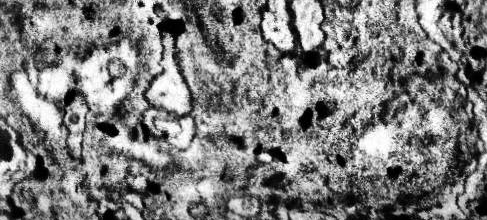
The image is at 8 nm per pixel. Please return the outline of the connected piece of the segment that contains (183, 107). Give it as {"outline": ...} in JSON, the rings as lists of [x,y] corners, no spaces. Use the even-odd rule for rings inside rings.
{"outline":[[[164,31],[164,45],[166,45],[166,53],[162,59],[164,71],[152,79],[144,97],[148,99],[148,103],[152,107],[166,109],[166,111],[182,117],[182,115],[190,113],[192,97],[190,97],[188,85],[186,85],[186,81],[180,75],[180,69],[176,65],[174,35],[170,31]]]}

